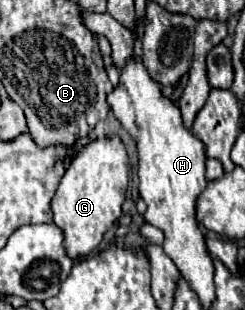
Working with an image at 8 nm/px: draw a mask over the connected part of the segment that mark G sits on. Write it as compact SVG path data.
M105 135L87 141L71 159L57 193L51 201L53 223L65 233L67 255L73 259L91 253L121 215L129 187L129 157L119 135Z

